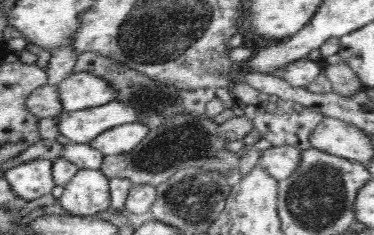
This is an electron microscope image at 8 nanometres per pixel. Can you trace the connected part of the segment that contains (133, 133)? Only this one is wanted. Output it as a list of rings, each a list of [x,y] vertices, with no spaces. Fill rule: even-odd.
[[[139,121],[125,123],[105,131],[87,144],[103,155],[118,155],[132,151],[148,132],[149,129]]]

